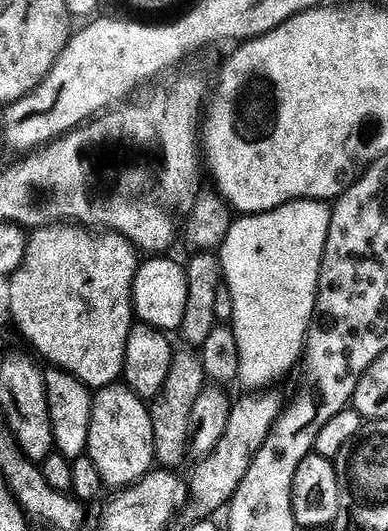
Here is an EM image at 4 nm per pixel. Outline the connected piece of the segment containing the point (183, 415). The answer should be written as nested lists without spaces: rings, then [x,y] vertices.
[[[183,346],[180,349],[180,352],[178,349],[171,357],[171,365],[163,388],[149,404],[155,435],[155,459],[163,466],[175,466],[171,464],[181,463],[183,456],[188,455],[188,439],[192,431],[190,415],[197,398],[205,390],[205,377],[200,357],[190,347]]]

